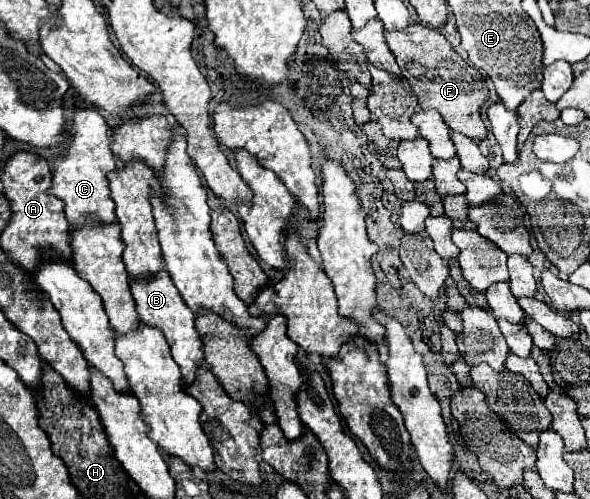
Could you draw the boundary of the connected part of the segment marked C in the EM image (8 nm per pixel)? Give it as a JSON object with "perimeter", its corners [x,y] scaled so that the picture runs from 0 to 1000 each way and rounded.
{"perimeter":[[[125,220],[125,248],[122,248],[122,285],[105,317],[92,321],[92,357],[85,385],[108,401],[112,441],[125,457],[132,457],[146,433],[156,433],[169,449],[197,445],[193,405],[186,397],[186,369],[183,345],[193,345],[197,321],[186,301],[186,273],[183,248],[163,220]]]}

